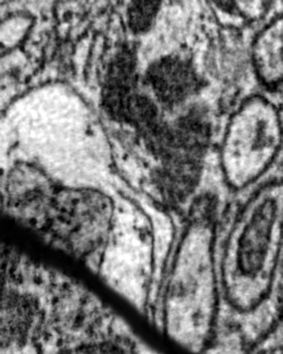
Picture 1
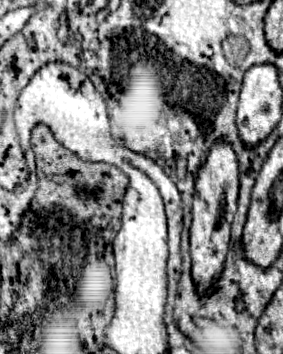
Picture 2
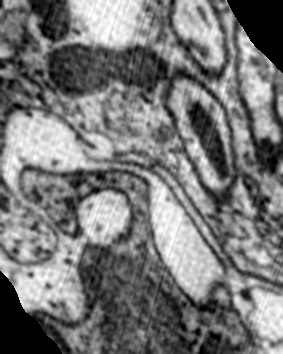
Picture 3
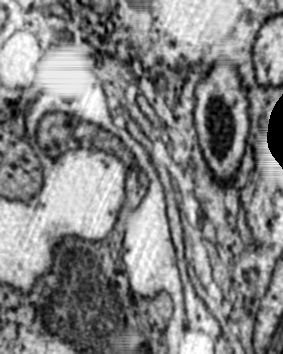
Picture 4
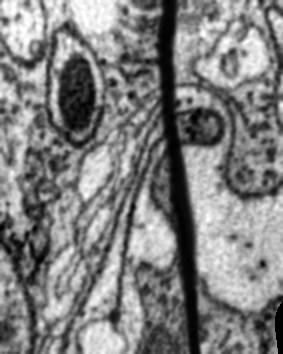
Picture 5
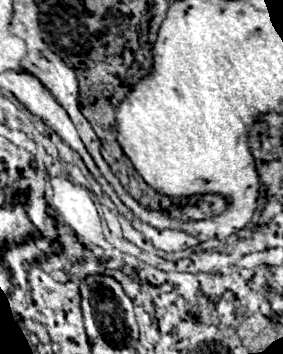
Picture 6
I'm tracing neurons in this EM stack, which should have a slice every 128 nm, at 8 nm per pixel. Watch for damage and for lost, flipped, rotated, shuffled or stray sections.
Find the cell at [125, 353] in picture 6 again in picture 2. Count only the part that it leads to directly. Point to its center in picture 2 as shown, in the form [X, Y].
[216, 200]

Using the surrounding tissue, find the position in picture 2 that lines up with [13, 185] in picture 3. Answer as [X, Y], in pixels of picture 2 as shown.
[27, 120]

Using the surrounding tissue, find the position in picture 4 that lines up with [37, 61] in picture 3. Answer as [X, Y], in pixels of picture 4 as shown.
[109, 26]

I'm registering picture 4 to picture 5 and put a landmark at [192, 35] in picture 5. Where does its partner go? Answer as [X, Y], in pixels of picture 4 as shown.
[71, 31]

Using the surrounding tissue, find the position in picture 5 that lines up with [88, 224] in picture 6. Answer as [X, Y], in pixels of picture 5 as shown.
[95, 160]

